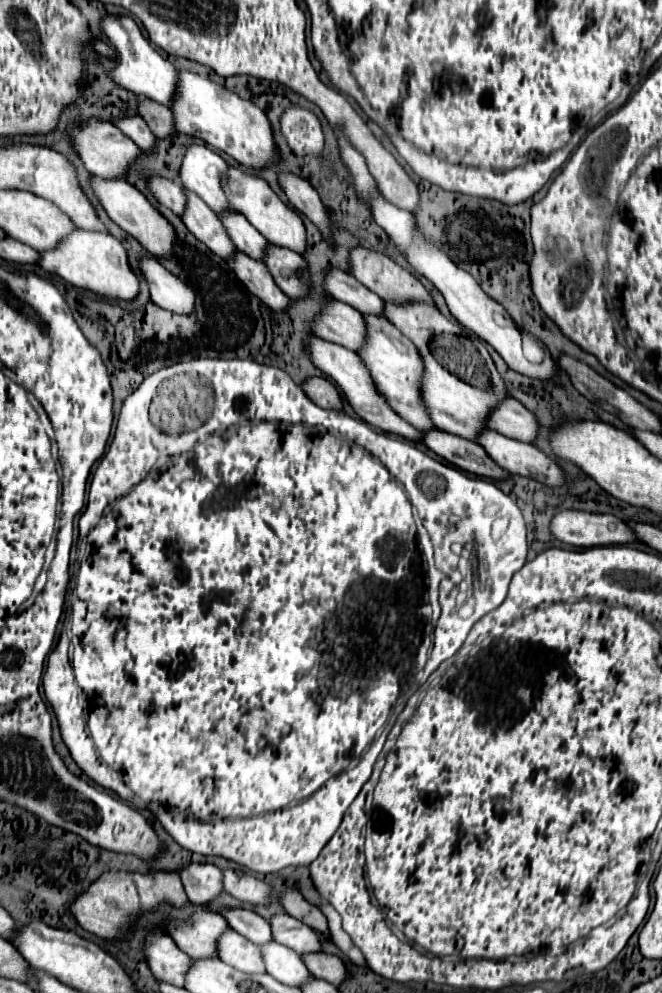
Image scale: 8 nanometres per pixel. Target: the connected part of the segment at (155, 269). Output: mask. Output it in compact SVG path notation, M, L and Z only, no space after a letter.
M154 257L142 259L140 269L146 275L152 301L158 307L168 309L172 313L180 313L180 315L192 313L196 295L192 293L192 289L188 285L184 285L184 281L180 281L180 277L168 273L160 265L160 261Z

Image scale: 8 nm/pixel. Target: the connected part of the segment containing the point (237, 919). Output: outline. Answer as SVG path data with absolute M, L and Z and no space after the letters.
M232 909L232 911L224 911L222 915L226 917L228 925L234 931L238 931L242 937L252 941L254 945L264 945L264 943L272 941L270 923L266 919L262 919L258 913L254 913L250 909Z

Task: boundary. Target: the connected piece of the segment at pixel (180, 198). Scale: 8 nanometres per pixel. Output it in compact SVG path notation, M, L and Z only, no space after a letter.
M152 177L150 181L150 189L154 191L156 199L166 205L168 209L172 209L178 217L184 215L184 209L186 209L186 195L182 191L182 187L174 181L168 181L168 179L160 179L160 177Z

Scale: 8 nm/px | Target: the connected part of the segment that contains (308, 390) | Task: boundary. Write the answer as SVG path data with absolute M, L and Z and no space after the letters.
M312 377L304 383L304 393L320 407L324 409L336 409L336 411L344 411L342 409L342 397L338 393L338 389L322 377Z

